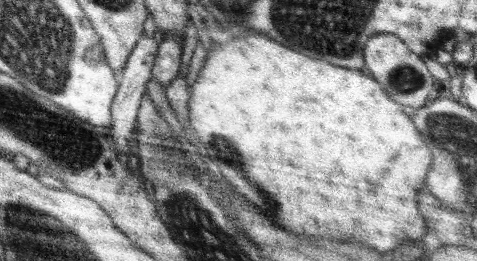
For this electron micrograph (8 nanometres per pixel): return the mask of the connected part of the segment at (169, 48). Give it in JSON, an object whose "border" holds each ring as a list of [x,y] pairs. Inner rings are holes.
{"border":[[[166,34],[158,46],[158,52],[151,70],[151,78],[157,80],[165,88],[179,74],[180,58],[182,58],[182,42],[174,34]]]}

